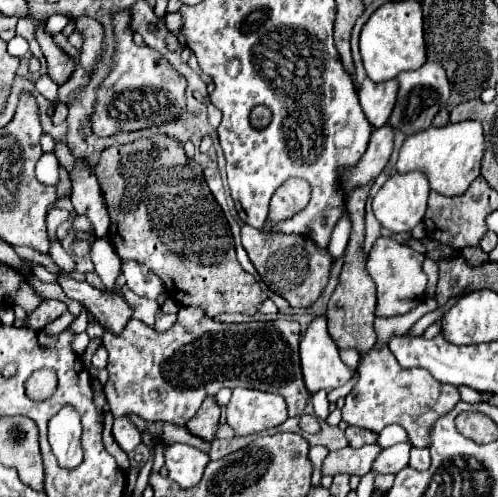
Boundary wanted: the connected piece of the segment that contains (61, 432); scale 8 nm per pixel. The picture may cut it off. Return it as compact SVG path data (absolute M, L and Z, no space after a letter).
M64 406L48 422L48 440L58 458L58 464L64 468L76 468L82 462L82 424L80 414L72 406Z

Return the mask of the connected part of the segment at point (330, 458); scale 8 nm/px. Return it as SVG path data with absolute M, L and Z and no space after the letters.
M372 444L372 446L362 446L362 448L342 448L342 450L334 450L326 456L324 460L324 474L356 474L356 476L364 476L374 458L378 456L380 446Z

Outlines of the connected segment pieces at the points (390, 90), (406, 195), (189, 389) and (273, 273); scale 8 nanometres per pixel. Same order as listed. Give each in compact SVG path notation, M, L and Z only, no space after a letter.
M364 80L360 84L358 90L360 96L360 106L366 114L366 118L370 120L370 124L374 128L380 128L388 122L392 108L396 104L396 96L398 96L398 80L388 80L388 82L372 82L372 80Z
M408 172L408 174L394 174L386 180L386 184L376 192L372 200L374 214L378 222L388 228L390 232L410 232L416 224L422 222L428 202L428 178L422 172Z
M180 308L178 320L166 332L156 332L140 320L130 320L120 336L104 332L102 344L108 350L108 382L104 394L110 404L114 418L136 414L146 422L160 420L176 426L184 426L206 400L220 388L254 388L262 392L274 392L284 396L288 404L288 416L300 416L310 398L300 370L298 356L300 324L294 320L272 320L272 322L246 322L246 324L220 324L202 308Z
M244 224L242 226L242 246L248 252L262 282L272 292L286 298L290 302L290 306L294 306L294 308L312 306L318 300L318 296L322 294L324 286L328 284L328 272L332 266L332 258L326 250L316 248L314 242L308 240L306 236L274 234L270 238L266 238L260 230L254 230L252 226Z

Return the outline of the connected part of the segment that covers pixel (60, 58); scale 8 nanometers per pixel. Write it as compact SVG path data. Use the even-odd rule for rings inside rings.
M38 20L36 22L36 40L42 48L42 54L46 56L46 62L48 62L48 76L58 84L62 86L64 82L70 80L70 76L74 74L76 70L76 60L72 56L68 56L62 48L58 48L54 44L54 36L52 34L46 34L46 20Z

